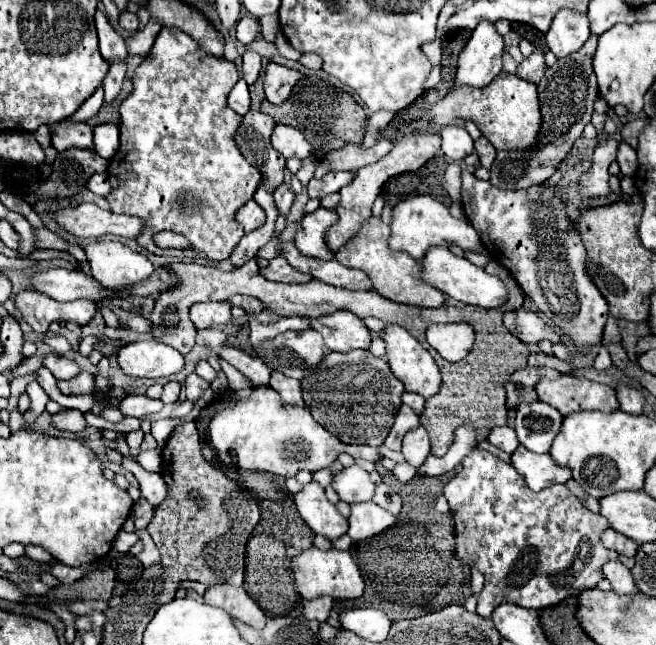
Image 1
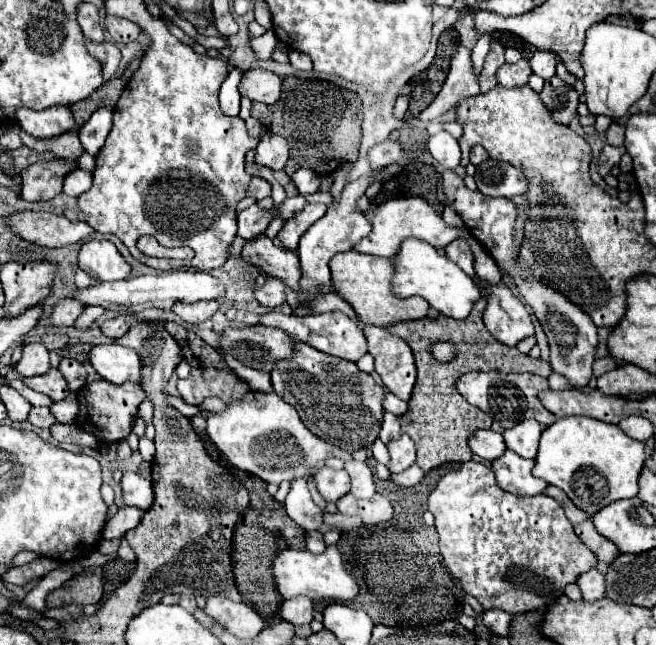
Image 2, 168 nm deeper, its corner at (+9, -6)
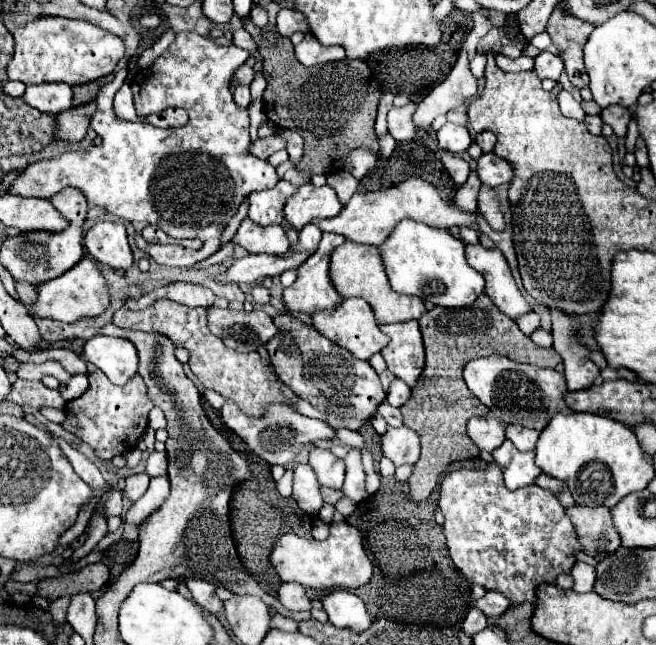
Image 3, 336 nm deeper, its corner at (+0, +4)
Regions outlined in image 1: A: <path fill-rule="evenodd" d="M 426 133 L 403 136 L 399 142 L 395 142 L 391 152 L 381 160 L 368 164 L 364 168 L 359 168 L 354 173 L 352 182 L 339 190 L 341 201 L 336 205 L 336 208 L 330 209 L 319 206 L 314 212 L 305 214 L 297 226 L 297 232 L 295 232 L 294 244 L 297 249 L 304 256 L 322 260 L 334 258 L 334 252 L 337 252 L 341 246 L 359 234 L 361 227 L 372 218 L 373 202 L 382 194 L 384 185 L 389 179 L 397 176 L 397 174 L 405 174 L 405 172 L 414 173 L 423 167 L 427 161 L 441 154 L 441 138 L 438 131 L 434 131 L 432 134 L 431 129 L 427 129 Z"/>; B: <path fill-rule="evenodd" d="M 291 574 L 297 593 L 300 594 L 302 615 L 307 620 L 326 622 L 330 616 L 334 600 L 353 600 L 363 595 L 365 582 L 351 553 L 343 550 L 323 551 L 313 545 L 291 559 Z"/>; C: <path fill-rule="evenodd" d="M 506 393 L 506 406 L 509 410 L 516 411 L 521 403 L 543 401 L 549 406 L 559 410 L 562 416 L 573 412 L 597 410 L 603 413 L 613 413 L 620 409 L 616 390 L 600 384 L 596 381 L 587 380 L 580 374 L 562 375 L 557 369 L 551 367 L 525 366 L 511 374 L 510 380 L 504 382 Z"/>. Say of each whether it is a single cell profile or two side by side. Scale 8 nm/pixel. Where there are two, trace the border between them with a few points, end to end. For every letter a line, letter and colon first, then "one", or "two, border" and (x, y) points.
A: two, border (334, 208), (337, 216), (335, 222), (325, 235), (327, 246), (333, 252)
B: two, border (334, 599), (326, 594), (301, 600)
C: two, border (561, 375), (556, 379), (543, 377), (535, 385), (538, 400)

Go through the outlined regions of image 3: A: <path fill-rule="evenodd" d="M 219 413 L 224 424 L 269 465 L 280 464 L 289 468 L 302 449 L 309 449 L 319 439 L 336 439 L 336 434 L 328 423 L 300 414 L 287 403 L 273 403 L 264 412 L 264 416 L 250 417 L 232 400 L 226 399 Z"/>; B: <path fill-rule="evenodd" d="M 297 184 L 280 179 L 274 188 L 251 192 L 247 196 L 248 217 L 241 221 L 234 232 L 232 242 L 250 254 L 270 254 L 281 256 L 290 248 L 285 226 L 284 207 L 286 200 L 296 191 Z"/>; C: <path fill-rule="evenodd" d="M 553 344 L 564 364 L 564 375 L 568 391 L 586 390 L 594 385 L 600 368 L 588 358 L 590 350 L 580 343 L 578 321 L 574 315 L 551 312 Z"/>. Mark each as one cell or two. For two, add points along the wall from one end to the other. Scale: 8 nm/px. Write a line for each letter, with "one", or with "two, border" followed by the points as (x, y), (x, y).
A: one
B: two, border (247, 217), (250, 217), (260, 225), (284, 225)
C: one

